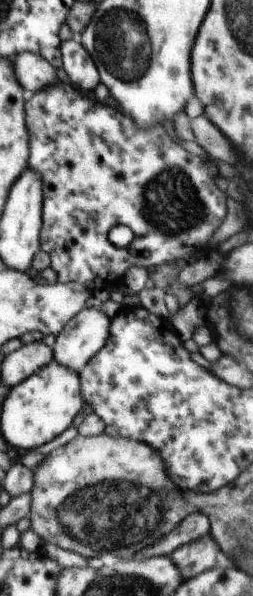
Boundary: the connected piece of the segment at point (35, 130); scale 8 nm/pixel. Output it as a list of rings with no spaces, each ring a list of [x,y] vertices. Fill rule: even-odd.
[[[60,82],[58,85],[47,87],[38,93],[28,93],[25,101],[25,112],[30,138],[28,166],[29,169],[42,176],[44,184],[40,250],[44,250],[49,254],[50,266],[56,272],[57,283],[77,281],[88,288],[88,285],[93,282],[96,289],[103,290],[105,288],[105,290],[111,291],[119,287],[120,283],[124,283],[127,270],[132,266],[140,266],[145,270],[149,270],[151,266],[165,266],[167,262],[187,262],[187,259],[195,254],[195,250],[199,250],[199,246],[207,246],[207,242],[211,242],[211,234],[215,234],[215,226],[219,226],[219,222],[223,222],[223,218],[225,218],[225,210],[227,210],[225,208],[225,194],[219,192],[219,188],[215,186],[215,182],[213,182],[207,166],[203,164],[203,160],[199,156],[189,154],[189,151],[185,150],[181,144],[175,142],[165,131],[162,124],[153,125],[148,129],[141,128],[132,121],[132,118],[127,113],[124,114],[100,102],[94,102],[69,82]],[[109,220],[115,220],[117,224],[125,224],[125,226],[133,230],[133,234],[135,234],[134,241],[129,246],[115,248],[109,242]]]

